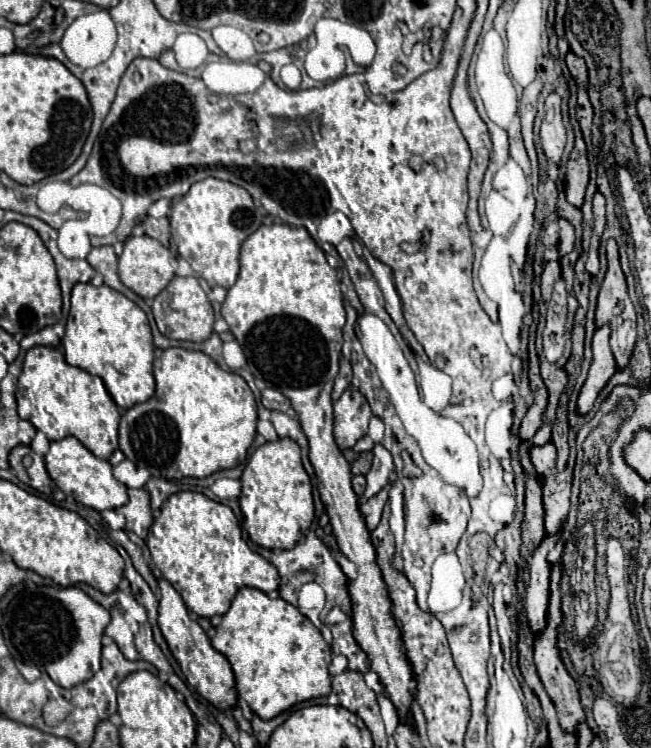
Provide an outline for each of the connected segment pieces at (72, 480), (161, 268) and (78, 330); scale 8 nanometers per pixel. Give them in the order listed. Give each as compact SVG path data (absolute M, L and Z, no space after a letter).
M65 437L59 441L51 443L51 449L45 455L45 465L55 481L55 485L65 493L71 495L77 503L91 507L95 511L105 511L105 509L117 509L129 501L127 495L127 485L117 481L113 477L113 465L105 459L95 457L87 447L83 447L75 437Z
M141 235L141 237L129 237L125 241L125 249L119 257L119 277L123 285L135 291L139 297L149 299L161 293L161 289L165 289L165 285L173 279L175 269L177 269L177 257L157 239Z
M77 283L73 287L71 311L69 311L67 325L65 325L63 349L65 349L65 361L73 367L79 367L79 369L83 369L91 375L101 377L107 391L111 393L113 401L123 409L129 409L135 403L147 401L155 391L155 379L153 379L153 357L155 357L153 351L155 351L155 345L153 345L147 315L131 299L127 299L123 293L119 293L119 291L115 291L107 285L95 287L91 283Z

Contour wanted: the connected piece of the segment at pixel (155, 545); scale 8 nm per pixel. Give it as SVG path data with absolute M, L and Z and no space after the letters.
M179 491L173 497L169 497L165 501L165 505L161 507L161 515L149 527L145 543L147 543L147 549L149 549L157 569L161 571L161 575L175 587L175 591L181 595L187 609L199 617L209 619L213 615L223 615L229 609L235 593L241 587L255 587L265 593L275 591L279 587L279 573L277 573L275 565L269 563L267 559L263 559L259 553L255 553L245 543L239 521L233 515L231 507L213 501L203 493Z

